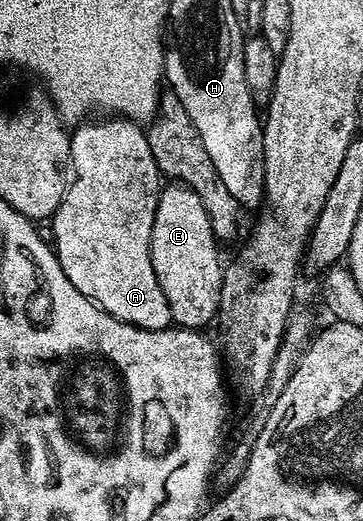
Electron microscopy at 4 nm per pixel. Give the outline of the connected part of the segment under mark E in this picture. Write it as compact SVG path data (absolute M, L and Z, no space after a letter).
M170 182L159 191L156 218L152 222L152 238L150 239L150 257L152 270L156 270L156 282L160 282L160 290L164 290L164 298L168 298L170 319L177 327L205 329L205 324L215 323L220 306L220 290L224 260L218 257L220 241L215 238L212 222L208 218L208 210L204 210L204 202L200 202L200 194L186 184Z

